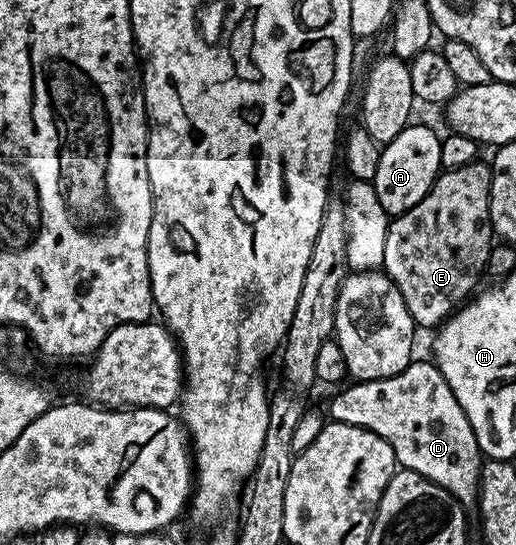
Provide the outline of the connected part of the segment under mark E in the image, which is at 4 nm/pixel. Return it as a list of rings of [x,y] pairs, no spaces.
[[[476,160],[465,164],[465,168],[443,170],[416,206],[390,219],[382,269],[393,280],[397,292],[401,292],[401,300],[405,300],[405,308],[409,308],[416,327],[438,328],[476,293],[479,277],[484,277],[487,269],[492,245],[491,167],[486,161]]]

